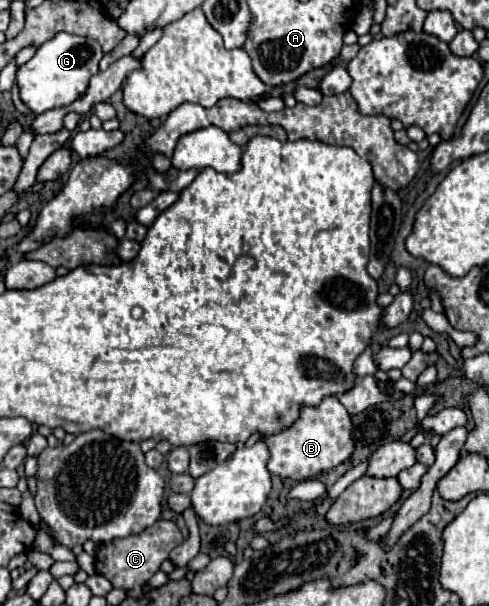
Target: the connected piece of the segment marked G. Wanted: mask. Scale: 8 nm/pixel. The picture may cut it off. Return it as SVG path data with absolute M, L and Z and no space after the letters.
M57 33L53 39L49 39L37 49L31 61L19 67L17 83L21 99L37 115L51 109L67 107L87 91L91 75L99 73L101 59L103 59L103 49L95 39L71 33Z

